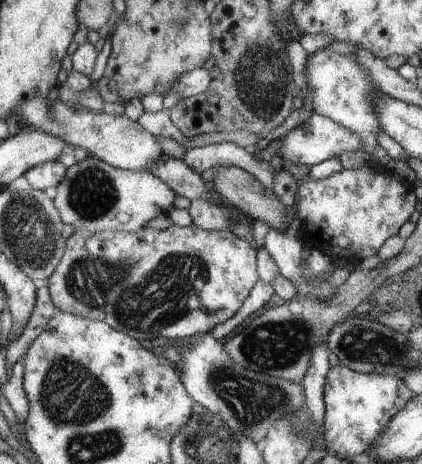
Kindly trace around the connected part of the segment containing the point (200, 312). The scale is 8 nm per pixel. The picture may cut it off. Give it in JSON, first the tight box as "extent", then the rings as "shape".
{"extent":[48,224,257,342],"shape":[[[173,224],[164,230],[142,228],[130,233],[112,230],[91,233],[90,230],[75,229],[75,232],[66,240],[66,251],[63,253],[61,263],[52,272],[50,281],[48,281],[48,290],[52,302],[58,310],[69,312],[88,320],[106,323],[112,329],[130,334],[132,338],[142,342],[144,340],[152,341],[158,337],[184,339],[184,337],[192,338],[196,335],[208,334],[216,325],[236,315],[238,309],[244,304],[244,301],[248,298],[257,282],[256,249],[250,243],[246,243],[246,240],[229,231],[203,230],[193,224],[191,226]]]}

